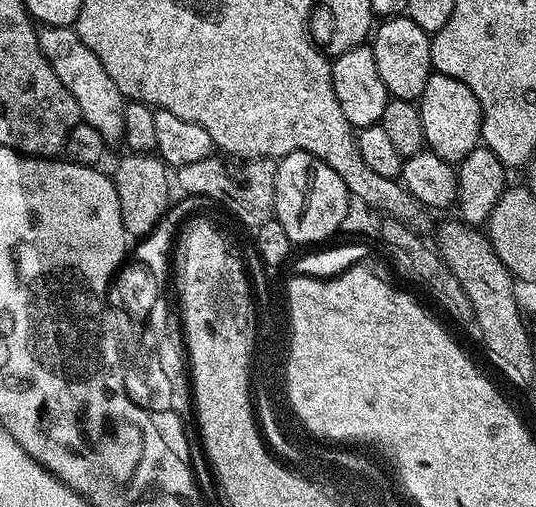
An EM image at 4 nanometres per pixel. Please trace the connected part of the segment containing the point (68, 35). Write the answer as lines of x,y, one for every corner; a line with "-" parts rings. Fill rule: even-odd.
45,25
37,31
39,46
48,64
54,70
64,86
75,98
77,113
81,121
94,127
102,134
105,143
119,143
123,137
126,97
118,90
113,78
103,69
102,62
95,57
76,30
68,25
66,27
50,27

